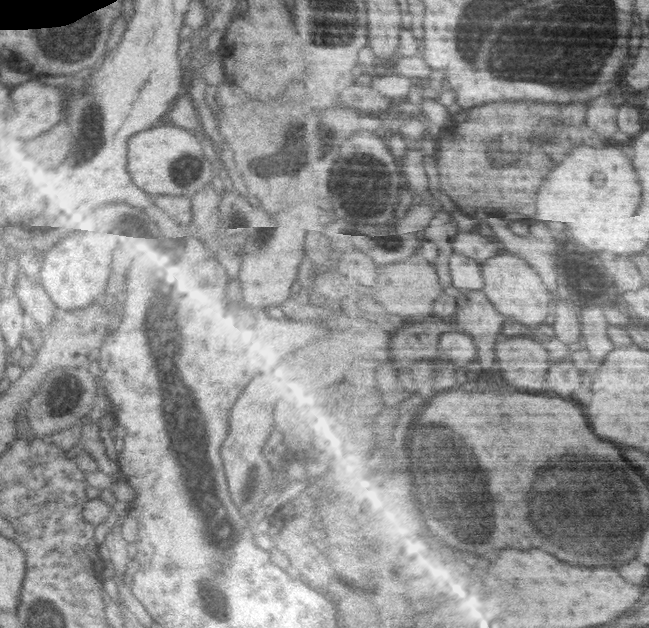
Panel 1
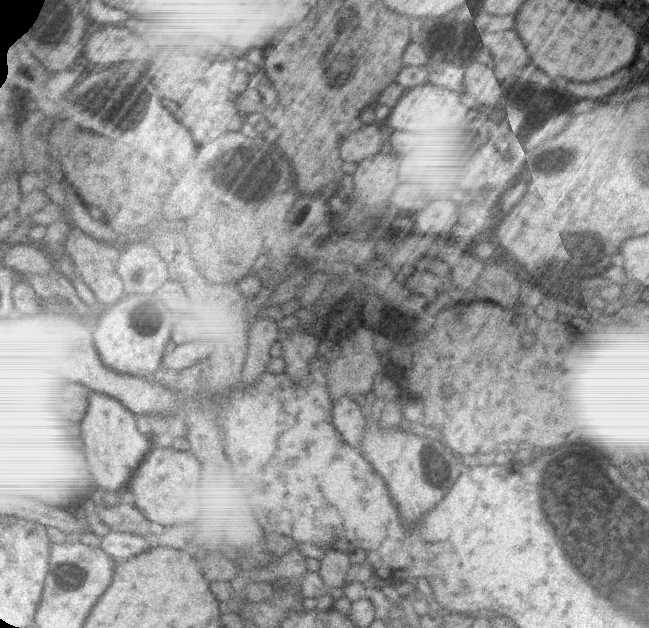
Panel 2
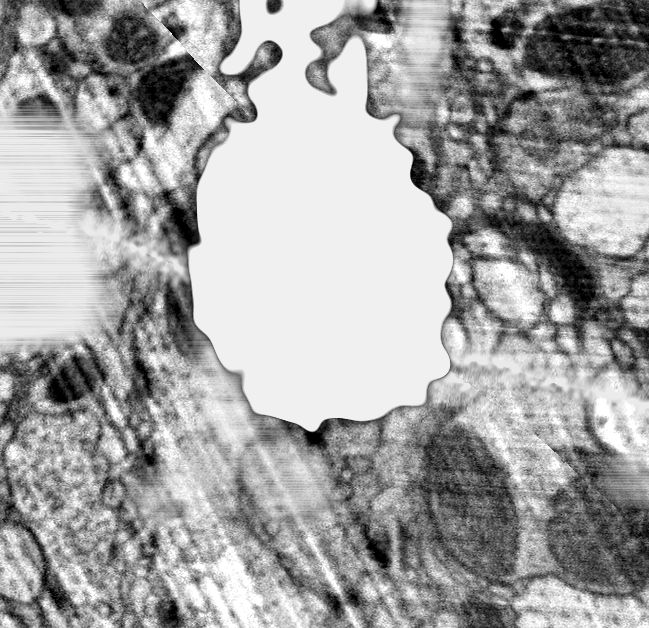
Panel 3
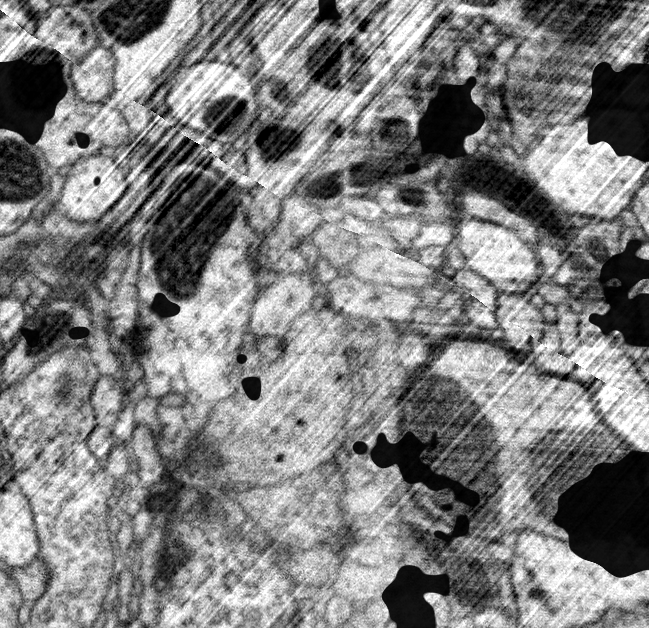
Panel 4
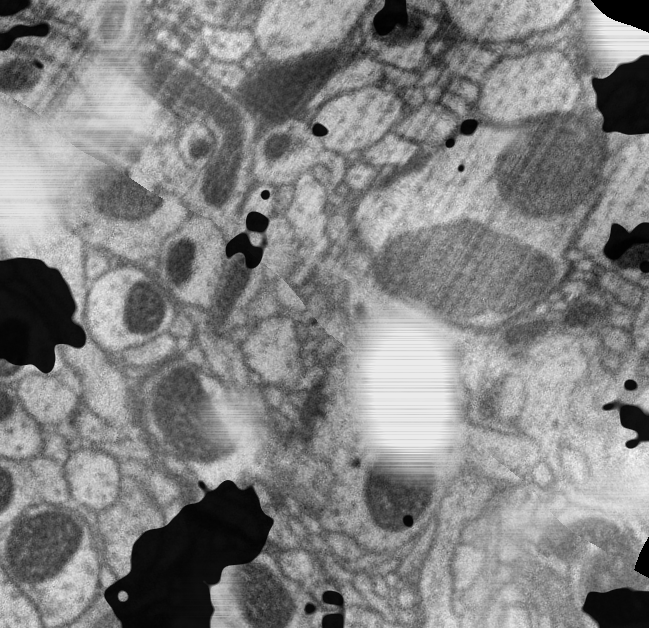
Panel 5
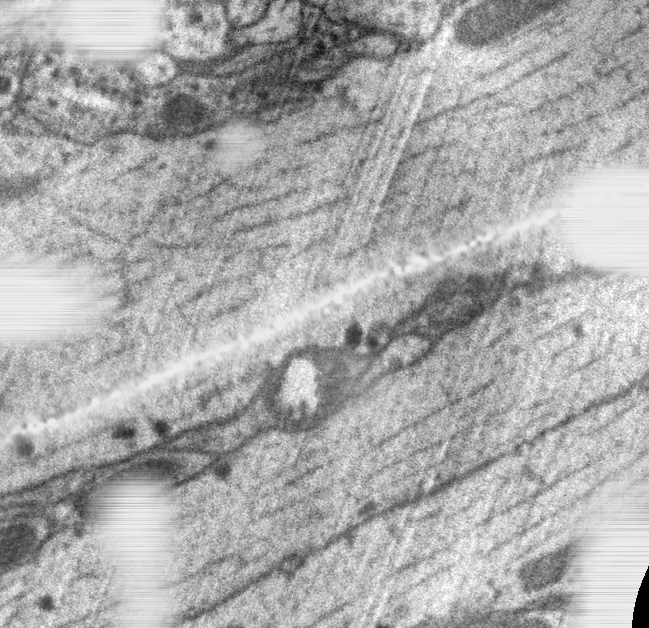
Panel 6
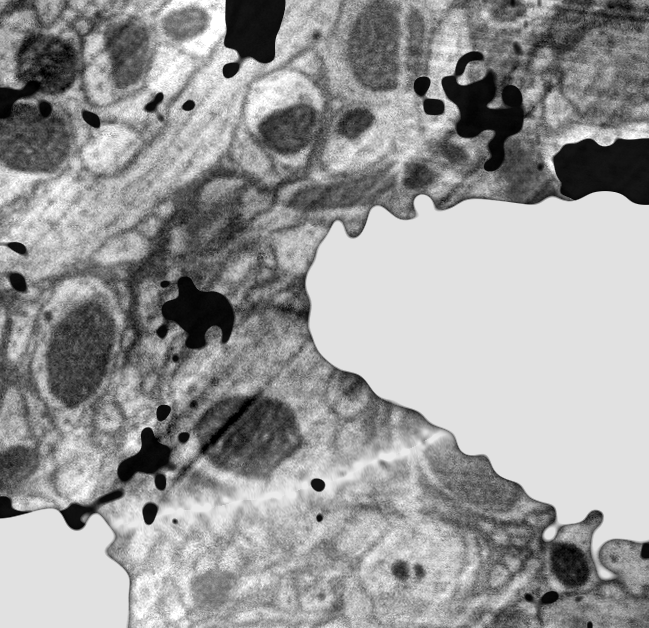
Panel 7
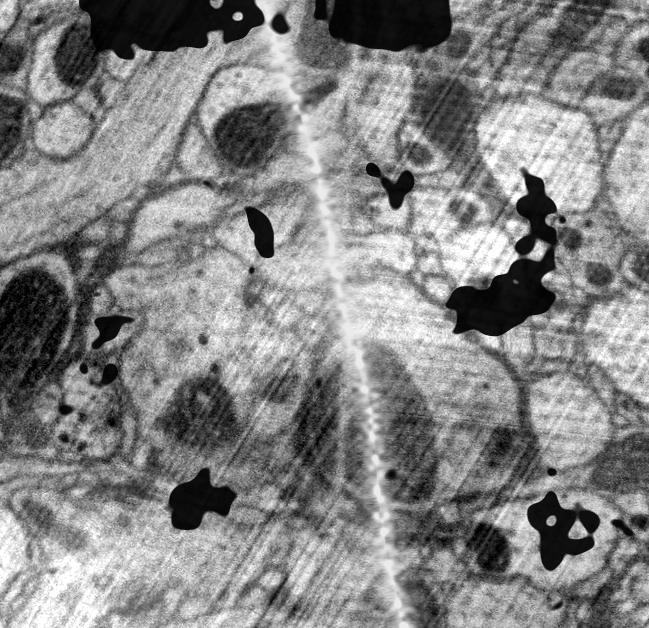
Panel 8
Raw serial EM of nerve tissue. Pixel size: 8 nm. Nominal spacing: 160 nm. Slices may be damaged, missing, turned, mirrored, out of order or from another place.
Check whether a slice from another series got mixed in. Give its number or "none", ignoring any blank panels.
6

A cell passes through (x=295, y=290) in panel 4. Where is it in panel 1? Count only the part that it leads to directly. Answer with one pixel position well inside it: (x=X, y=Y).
(x=250, y=478)

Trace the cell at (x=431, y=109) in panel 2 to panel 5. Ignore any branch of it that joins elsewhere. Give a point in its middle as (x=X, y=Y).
(x=349, y=119)

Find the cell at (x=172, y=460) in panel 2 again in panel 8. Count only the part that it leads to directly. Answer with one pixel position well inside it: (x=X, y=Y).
(x=64, y=129)

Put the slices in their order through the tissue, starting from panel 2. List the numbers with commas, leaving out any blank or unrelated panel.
2, 1, 3, 4, 5, 7, 8

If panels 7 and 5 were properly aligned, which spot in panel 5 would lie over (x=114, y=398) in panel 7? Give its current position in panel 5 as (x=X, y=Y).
(x=310, y=583)

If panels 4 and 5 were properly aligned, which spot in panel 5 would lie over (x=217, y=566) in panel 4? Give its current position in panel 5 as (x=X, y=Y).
(x=495, y=548)

